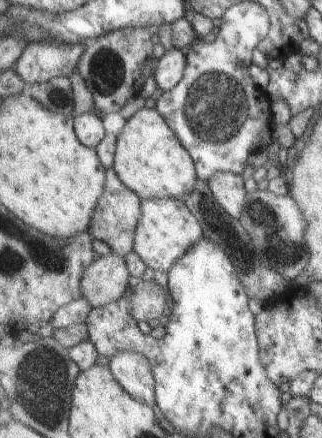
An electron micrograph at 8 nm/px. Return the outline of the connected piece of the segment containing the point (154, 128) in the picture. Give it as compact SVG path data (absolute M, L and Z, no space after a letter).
M143 108L128 120L123 132L119 134L120 142L115 169L119 172L121 179L133 191L141 194L142 199L153 199L156 197L184 197L198 188L201 180L198 172L198 163L189 151L189 148L181 141L177 132L169 125L167 118L156 108Z

